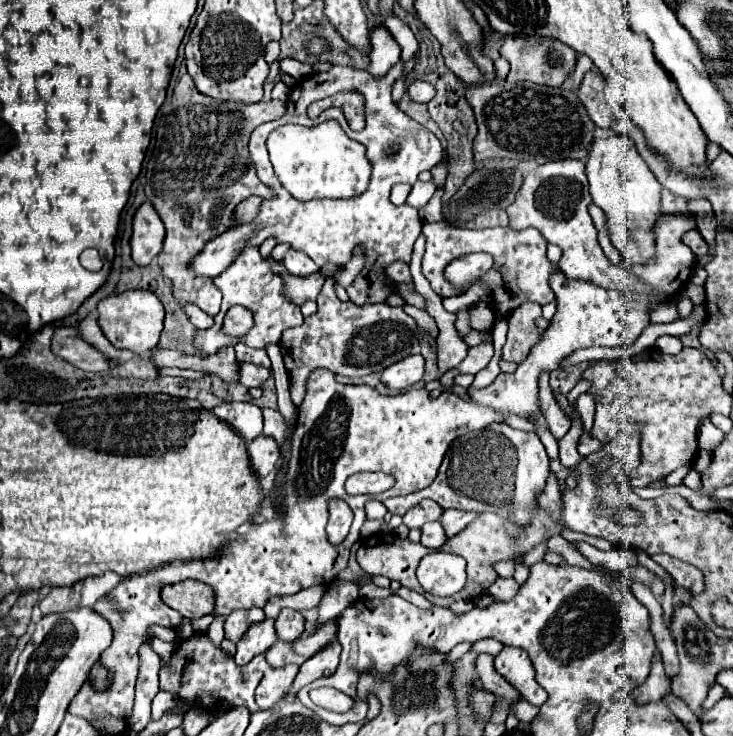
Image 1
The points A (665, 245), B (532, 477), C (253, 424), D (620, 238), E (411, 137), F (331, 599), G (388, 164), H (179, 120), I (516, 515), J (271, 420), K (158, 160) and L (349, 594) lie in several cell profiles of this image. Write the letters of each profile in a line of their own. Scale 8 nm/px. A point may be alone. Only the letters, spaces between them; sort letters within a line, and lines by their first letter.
A
B I
C
D
E G
F L
H K
J

